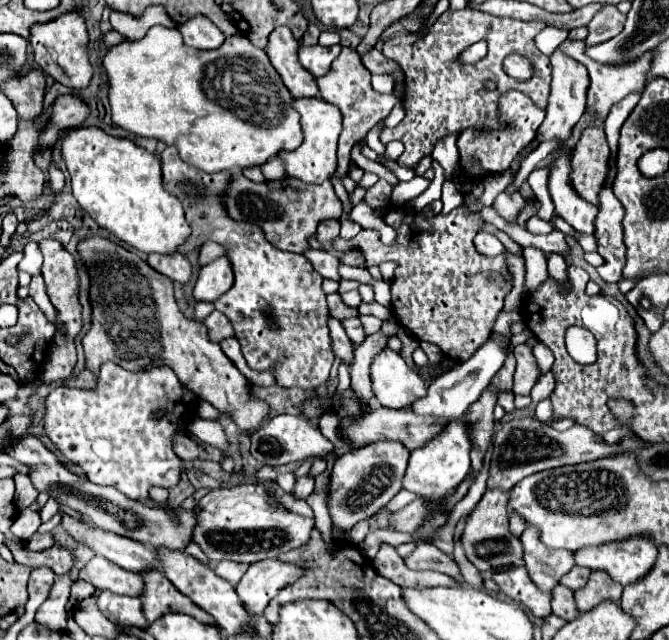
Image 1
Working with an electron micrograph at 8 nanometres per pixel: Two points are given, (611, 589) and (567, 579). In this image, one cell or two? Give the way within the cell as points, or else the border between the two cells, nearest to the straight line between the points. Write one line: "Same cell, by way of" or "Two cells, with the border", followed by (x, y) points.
Two cells, with the border (573, 591), (576, 591), (578, 588), (583, 588), (587, 584), (591, 571)

